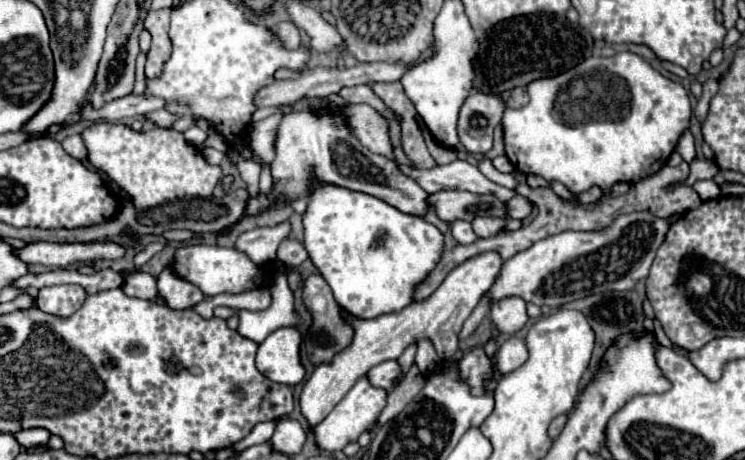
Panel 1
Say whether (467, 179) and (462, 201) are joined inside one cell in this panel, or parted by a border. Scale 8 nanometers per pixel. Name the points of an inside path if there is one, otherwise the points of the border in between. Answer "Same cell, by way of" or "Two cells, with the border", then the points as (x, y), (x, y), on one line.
Two cells, with the border (430, 195), (441, 193), (443, 190), (462, 190), (474, 192), (475, 194), (496, 195), (498, 199), (501, 199), (503, 202), (506, 202), (507, 204)

